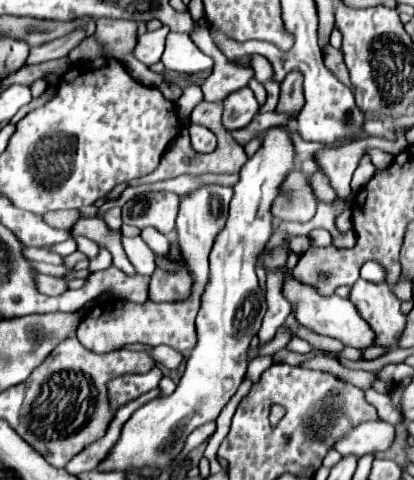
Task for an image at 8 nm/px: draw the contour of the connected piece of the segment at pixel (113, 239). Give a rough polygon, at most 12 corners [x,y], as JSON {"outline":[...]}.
{"outline":[[82,217],[74,235],[108,247],[114,267],[134,275],[122,251],[122,233],[110,229],[100,217]]}

